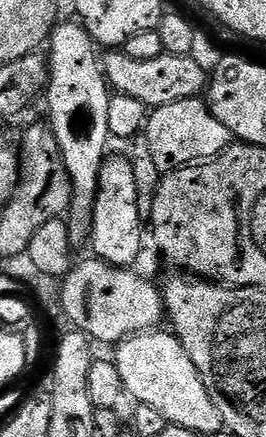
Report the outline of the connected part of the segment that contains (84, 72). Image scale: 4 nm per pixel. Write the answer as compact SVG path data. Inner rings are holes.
M80 22L72 23L58 23L49 36L49 83L43 93L43 101L45 100L46 106L49 107L47 123L55 134L55 142L59 142L63 166L67 166L67 174L73 179L67 219L71 230L71 242L74 246L81 246L88 245L93 235L93 211L99 174L107 155L105 147L111 144L107 126L111 89L105 80L103 60L91 34L87 34Z

